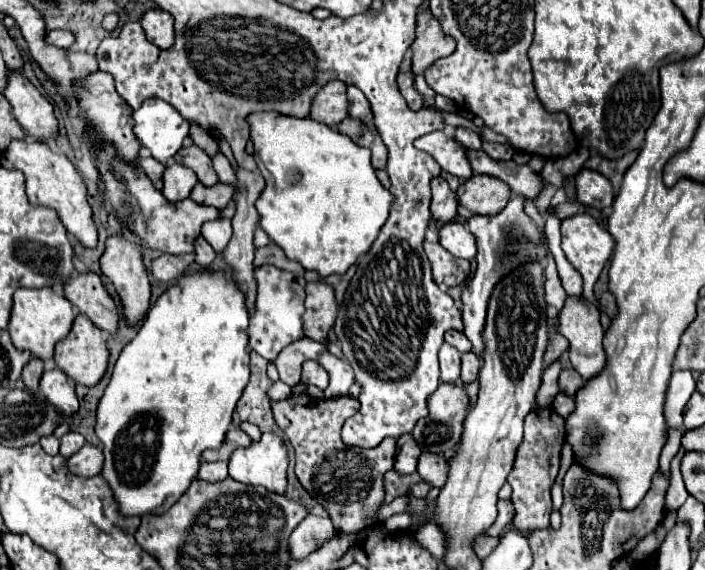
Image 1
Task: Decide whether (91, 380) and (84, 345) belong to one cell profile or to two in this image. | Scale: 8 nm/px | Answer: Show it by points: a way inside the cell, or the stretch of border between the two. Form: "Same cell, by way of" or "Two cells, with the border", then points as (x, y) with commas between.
Same cell, by way of (78, 361)

